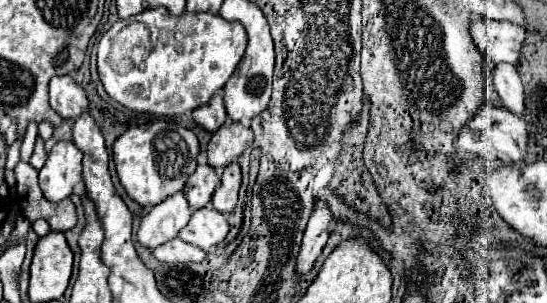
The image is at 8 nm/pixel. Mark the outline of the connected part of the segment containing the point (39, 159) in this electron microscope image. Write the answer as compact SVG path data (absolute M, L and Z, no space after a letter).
M38 136L36 139L36 143L35 143L35 148L34 148L34 152L33 155L29 161L29 163L36 169L36 170L40 170L47 159L47 153L45 151L44 148L44 141Z

